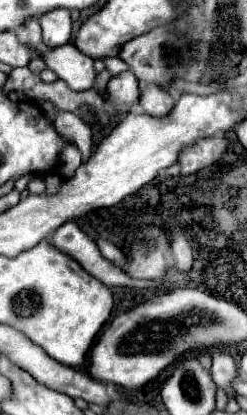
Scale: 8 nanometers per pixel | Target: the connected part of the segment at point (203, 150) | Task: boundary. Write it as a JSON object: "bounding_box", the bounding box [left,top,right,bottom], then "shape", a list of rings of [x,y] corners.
{"bounding_box":[177,137,227,175],"shape":[[[223,137],[201,139],[201,143],[185,147],[185,151],[181,151],[181,159],[177,159],[177,163],[181,165],[181,175],[191,175],[207,165],[213,165],[225,151],[227,151],[227,139]]]}

